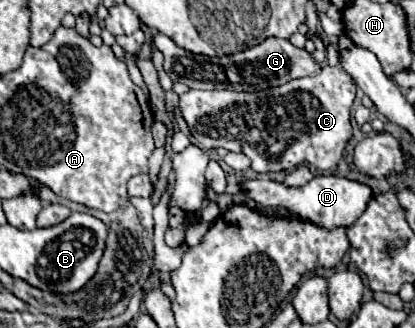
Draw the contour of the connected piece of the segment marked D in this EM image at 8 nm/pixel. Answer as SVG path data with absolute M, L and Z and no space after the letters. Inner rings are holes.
M313 177L307 185L303 187L289 187L281 181L273 181L273 179L249 179L249 181L241 181L239 183L241 191L253 199L255 203L263 205L263 207L283 207L295 215L299 215L301 219L309 219L311 223L325 227L325 229L337 229L337 227L349 227L353 225L353 221L357 221L357 217L365 211L369 199L373 197L373 191L357 181L349 181L345 177Z

